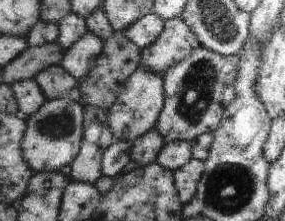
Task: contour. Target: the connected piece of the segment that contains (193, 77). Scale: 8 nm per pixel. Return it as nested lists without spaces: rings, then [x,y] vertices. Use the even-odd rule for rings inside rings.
[[[202,44],[194,54],[167,72],[167,105],[158,128],[168,143],[195,143],[201,136],[220,130],[227,108],[239,96],[236,87],[240,81],[240,65],[243,60],[243,55],[226,56]]]

